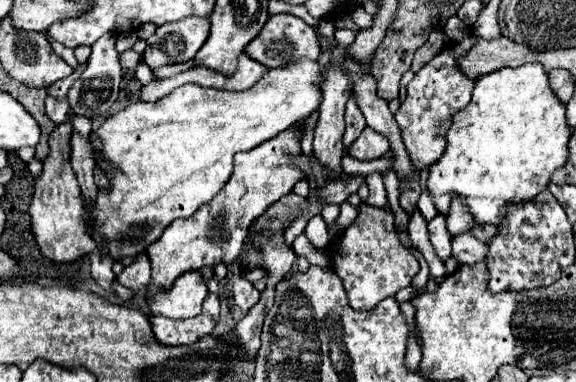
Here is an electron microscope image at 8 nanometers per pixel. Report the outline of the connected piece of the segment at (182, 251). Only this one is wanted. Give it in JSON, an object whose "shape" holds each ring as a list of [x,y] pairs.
{"shape":[[[285,130],[249,152],[235,154],[233,174],[219,194],[193,218],[175,220],[163,232],[163,236],[147,248],[153,268],[149,292],[155,292],[157,288],[169,288],[173,280],[185,272],[199,270],[203,266],[235,262],[243,250],[249,224],[261,216],[269,204],[289,194],[293,184],[301,178],[301,172],[297,172],[297,168],[293,168],[287,160],[287,154],[297,152],[301,152],[301,144],[293,138],[293,130]]]}

